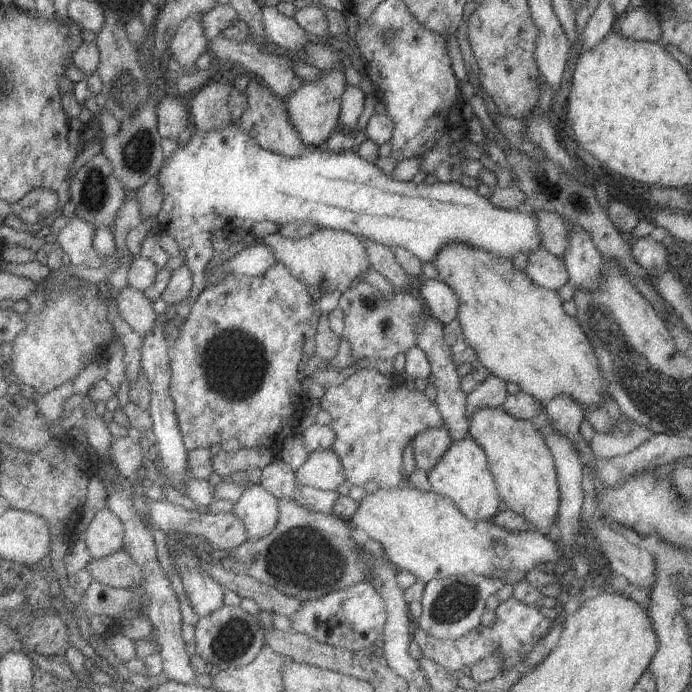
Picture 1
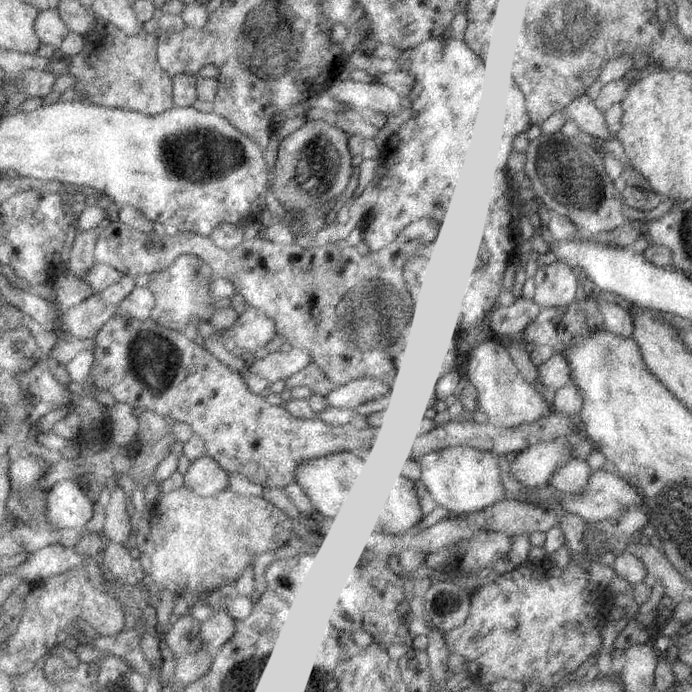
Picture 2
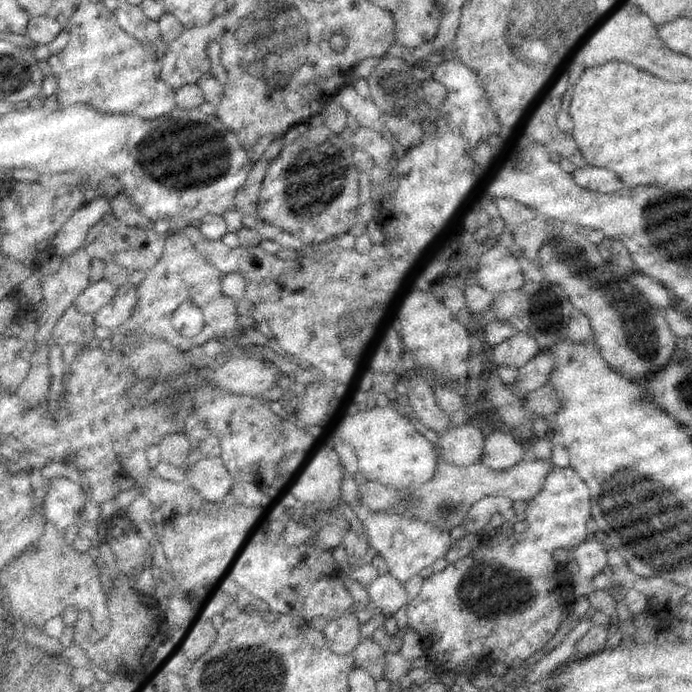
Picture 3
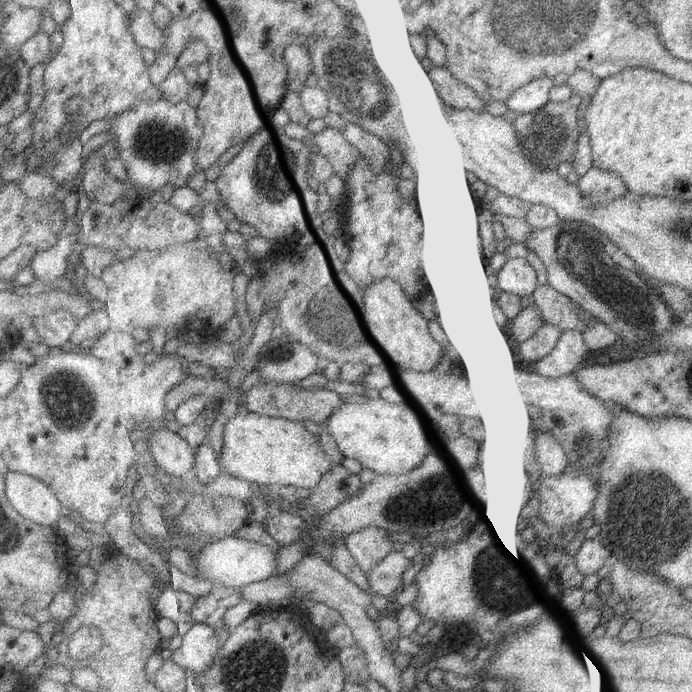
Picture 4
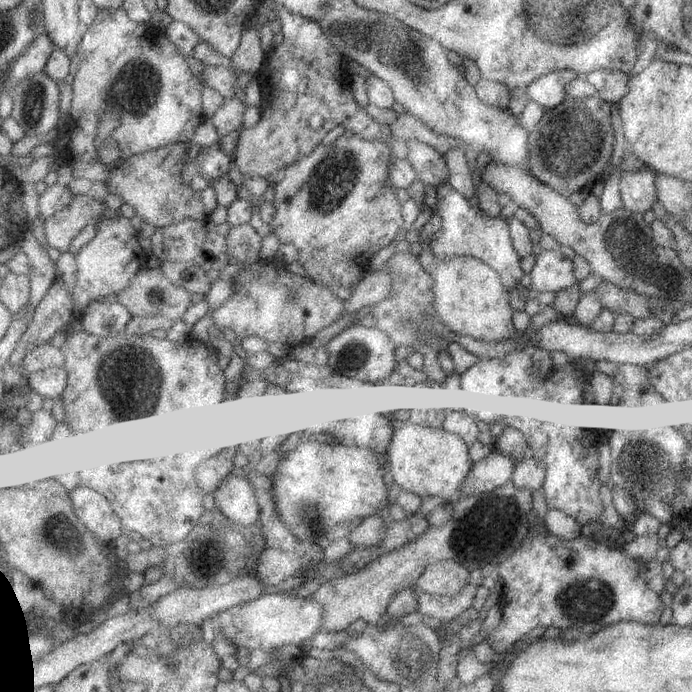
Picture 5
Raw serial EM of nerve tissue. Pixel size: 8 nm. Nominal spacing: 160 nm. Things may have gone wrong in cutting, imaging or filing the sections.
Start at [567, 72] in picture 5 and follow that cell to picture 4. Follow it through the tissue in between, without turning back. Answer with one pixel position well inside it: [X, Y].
[526, 99]

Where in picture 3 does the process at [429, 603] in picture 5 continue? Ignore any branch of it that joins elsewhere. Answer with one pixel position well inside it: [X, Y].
[388, 594]

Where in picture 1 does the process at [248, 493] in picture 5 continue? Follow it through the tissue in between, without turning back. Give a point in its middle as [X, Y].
[260, 510]

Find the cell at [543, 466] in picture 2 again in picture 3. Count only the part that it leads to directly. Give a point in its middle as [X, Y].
[461, 445]

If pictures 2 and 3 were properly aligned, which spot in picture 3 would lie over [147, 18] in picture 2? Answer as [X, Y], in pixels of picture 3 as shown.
[147, 16]

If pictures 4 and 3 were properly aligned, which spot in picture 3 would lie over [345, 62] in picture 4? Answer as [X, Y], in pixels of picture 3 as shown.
[391, 69]

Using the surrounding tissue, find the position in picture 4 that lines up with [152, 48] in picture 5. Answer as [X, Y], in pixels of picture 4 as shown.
[117, 15]

